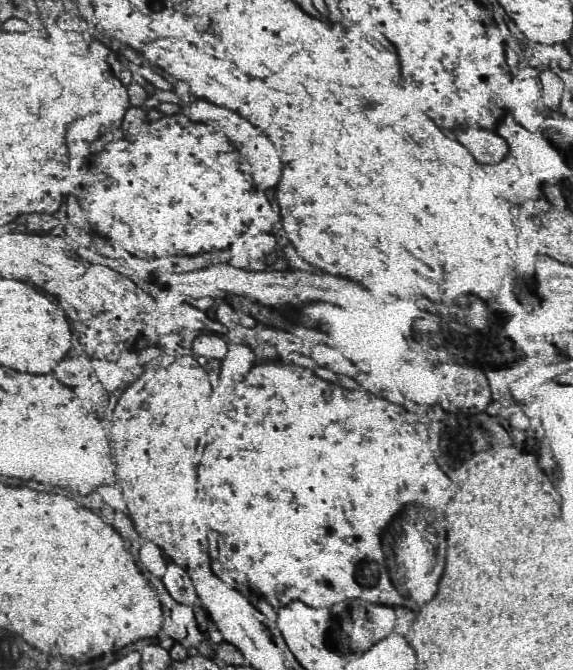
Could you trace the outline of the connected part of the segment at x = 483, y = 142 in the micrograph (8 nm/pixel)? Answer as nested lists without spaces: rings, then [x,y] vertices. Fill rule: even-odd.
[[[457,127],[453,129],[457,141],[473,155],[477,163],[497,163],[507,155],[507,143],[493,131],[483,127]]]

